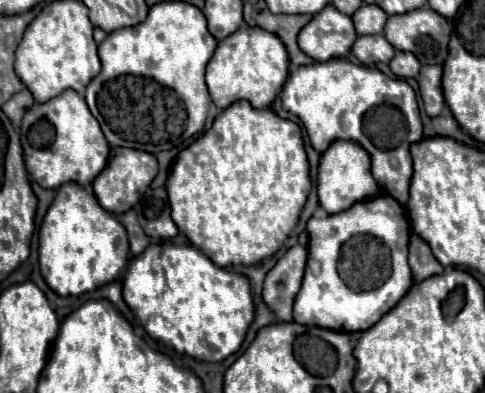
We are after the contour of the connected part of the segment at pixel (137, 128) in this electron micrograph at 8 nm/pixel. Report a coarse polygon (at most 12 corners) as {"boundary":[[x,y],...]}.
{"boundary":[[186,1],[98,45],[84,95],[112,147],[204,129],[216,39]]}

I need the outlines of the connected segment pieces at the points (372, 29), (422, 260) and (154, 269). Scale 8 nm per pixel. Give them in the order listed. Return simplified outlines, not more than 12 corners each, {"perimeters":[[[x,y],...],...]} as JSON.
{"perimeters":[[[362,5],[352,15],[358,35],[382,33],[388,15]],[[420,237],[410,239],[414,285],[444,273],[430,247]],[[192,245],[130,261],[126,305],[152,339],[206,363],[254,319],[244,275]]]}

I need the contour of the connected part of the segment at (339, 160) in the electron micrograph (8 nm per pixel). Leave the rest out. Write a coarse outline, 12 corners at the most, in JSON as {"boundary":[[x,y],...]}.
{"boundary":[[334,141],[320,159],[318,199],[336,215],[382,195],[370,155]]}

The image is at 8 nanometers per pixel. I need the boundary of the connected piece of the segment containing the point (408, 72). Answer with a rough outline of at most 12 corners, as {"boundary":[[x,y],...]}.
{"boundary":[[398,51],[390,61],[396,77],[416,77],[420,63],[414,55]]}

